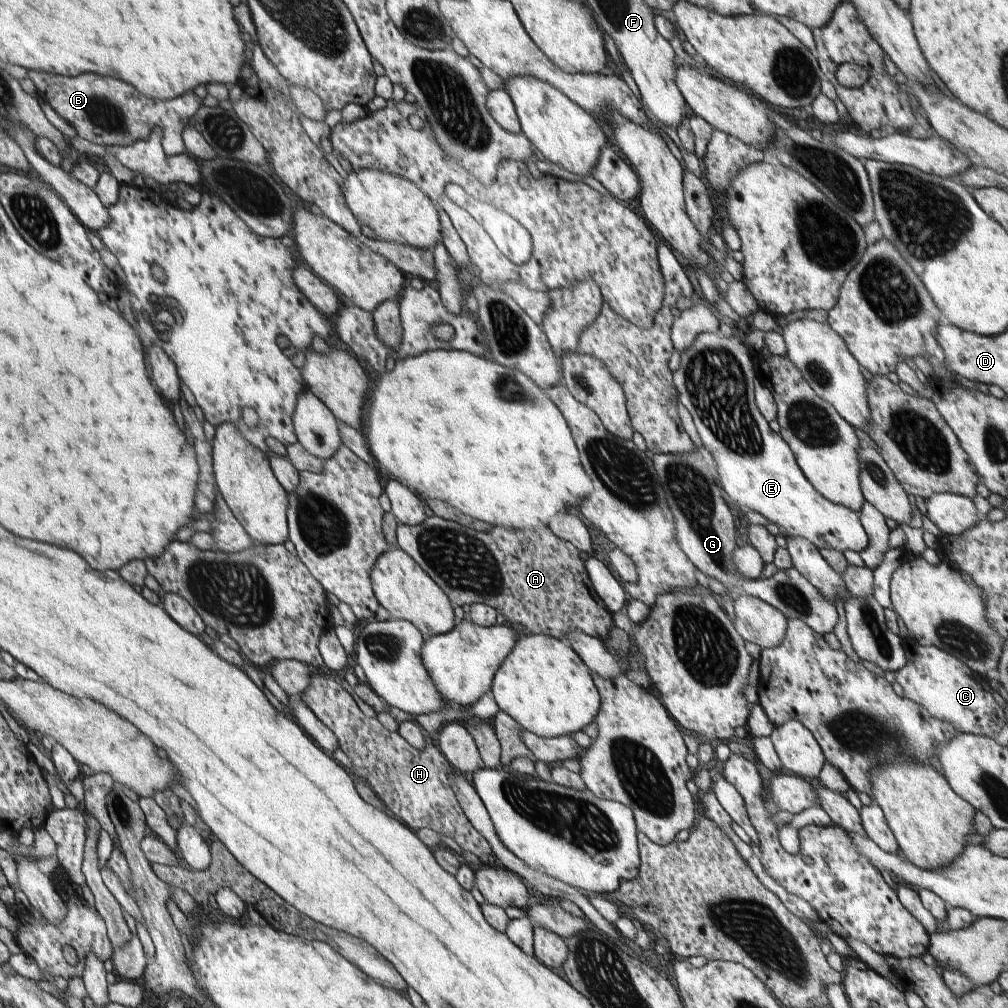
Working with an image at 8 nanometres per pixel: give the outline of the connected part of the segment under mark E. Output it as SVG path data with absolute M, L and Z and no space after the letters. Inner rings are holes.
M720 332L718 333L700 333L696 340L683 352L681 355L680 367L675 372L675 383L676 388L679 390L680 402L684 404L686 410L692 415L694 424L698 434L701 436L700 444L703 450L709 452L710 455L715 456L715 459L719 462L719 483L724 492L728 493L728 496L732 498L732 502L736 502L738 506L741 506L743 511L756 510L760 512L762 516L765 516L774 522L783 531L785 536L790 537L802 537L809 540L820 549L834 549L840 551L844 550L854 550L854 552L861 553L869 543L866 531L862 526L859 512L853 511L851 508L846 508L844 505L833 503L828 500L825 496L822 496L812 483L806 478L806 475L802 472L800 465L796 462L794 453L783 436L780 433L772 432L768 422L766 422L766 417L760 412L759 408L756 408L756 402L754 402L754 380L756 380L756 366L752 366L752 358L748 354L748 348L744 346L744 342L739 337L733 336L732 338L726 338Z

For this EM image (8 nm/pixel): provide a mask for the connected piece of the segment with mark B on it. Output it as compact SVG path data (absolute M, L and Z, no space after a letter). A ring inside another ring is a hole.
M28 71L27 77L36 85L39 98L48 101L59 116L75 128L78 136L104 147L123 147L148 140L156 129L160 129L163 148L168 154L186 153L184 132L202 106L202 100L194 92L161 101L144 96L135 85L94 73L69 77Z

